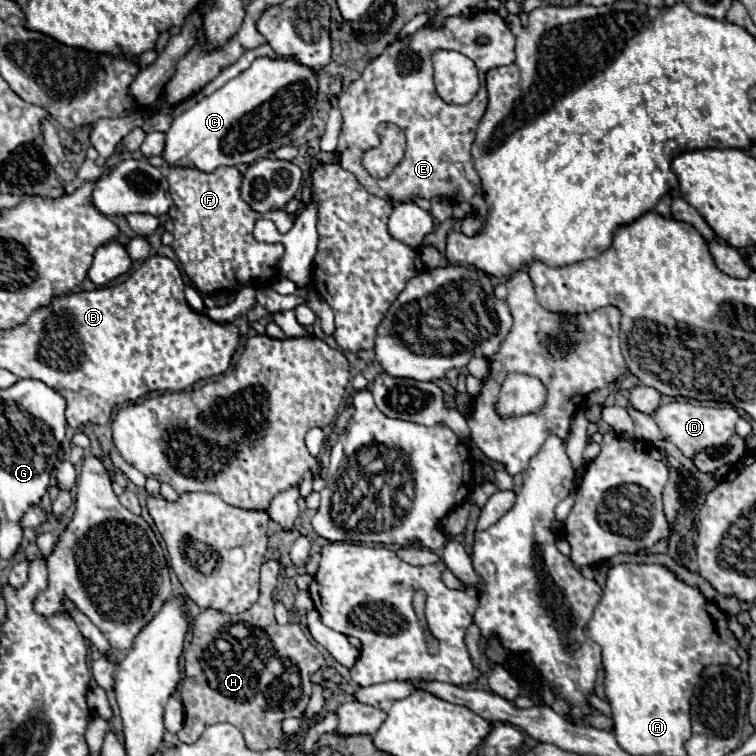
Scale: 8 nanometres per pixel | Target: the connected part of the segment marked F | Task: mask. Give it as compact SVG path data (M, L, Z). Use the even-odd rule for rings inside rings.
M174 166L167 170L166 178L174 201L168 212L174 221L172 248L178 260L184 262L184 272L202 294L258 284L258 278L260 284L264 284L278 274L276 262L280 262L284 246L262 244L252 236L252 230L256 220L272 218L278 232L286 234L294 224L294 216L286 214L284 210L272 210L266 214L252 212L252 208L240 200L242 174L232 166L220 166L214 172Z

